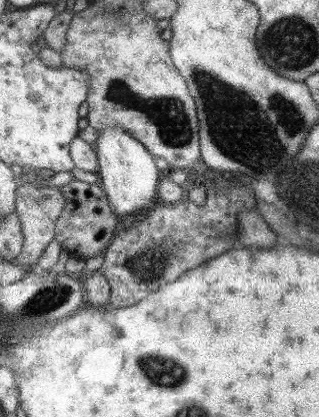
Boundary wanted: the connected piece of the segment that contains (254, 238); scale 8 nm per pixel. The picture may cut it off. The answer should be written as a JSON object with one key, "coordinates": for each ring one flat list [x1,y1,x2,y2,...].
{"coordinates":[[257,210,242,211,237,219,240,223,239,236,243,247,263,250,275,246,277,240,281,242,281,238,272,231]]}

